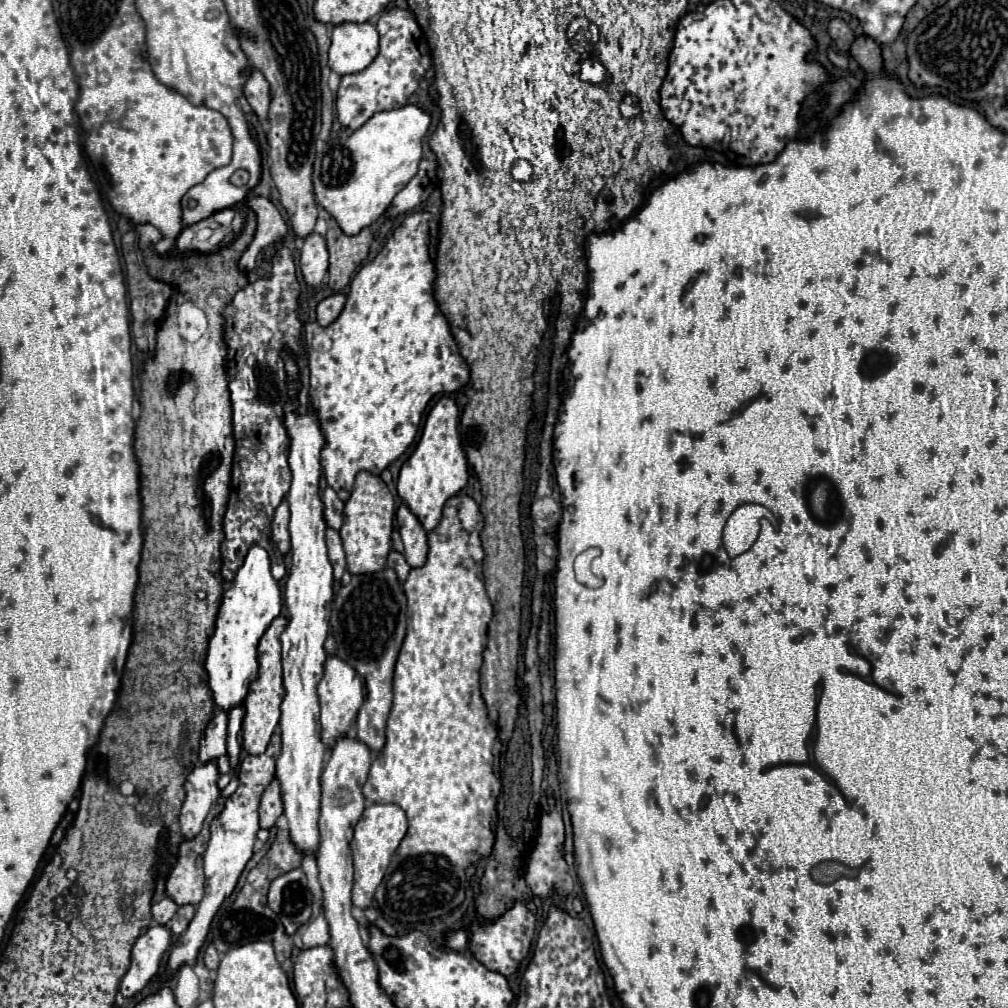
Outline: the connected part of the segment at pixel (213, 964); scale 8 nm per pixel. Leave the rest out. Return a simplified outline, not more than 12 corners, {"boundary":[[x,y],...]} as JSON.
{"boundary":[[212,944],[204,952],[208,970],[216,970],[220,956]]}

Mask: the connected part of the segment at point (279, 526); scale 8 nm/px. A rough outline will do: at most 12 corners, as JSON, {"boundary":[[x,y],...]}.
{"boundary":[[284,498],[272,520],[272,540],[282,554],[290,550],[288,502]]}

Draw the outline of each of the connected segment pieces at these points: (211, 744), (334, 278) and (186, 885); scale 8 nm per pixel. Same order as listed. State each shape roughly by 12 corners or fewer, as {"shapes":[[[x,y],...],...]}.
{"shapes":[[[218,710],[204,732],[200,760],[226,754],[226,712]],[[328,220],[328,286],[348,288],[368,256],[370,228],[348,236]],[[214,806],[204,828],[180,844],[178,862],[166,880],[166,894],[178,904],[204,896],[202,856]]]}

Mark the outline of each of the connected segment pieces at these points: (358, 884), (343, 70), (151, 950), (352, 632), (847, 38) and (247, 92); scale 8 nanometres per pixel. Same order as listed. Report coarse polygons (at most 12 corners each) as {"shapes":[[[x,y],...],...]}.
{"shapes":[[[396,804],[364,810],[350,842],[352,902],[368,908],[408,830]],[[370,22],[332,26],[328,66],[362,72],[378,54]],[[154,924],[136,940],[120,984],[126,998],[158,974],[170,948],[168,926]],[[394,570],[332,602],[336,654],[366,684],[356,736],[382,750],[406,596]],[[840,18],[830,20],[828,34],[842,54],[850,50],[854,32]],[[248,66],[244,96],[260,120],[268,116],[270,86]]]}

